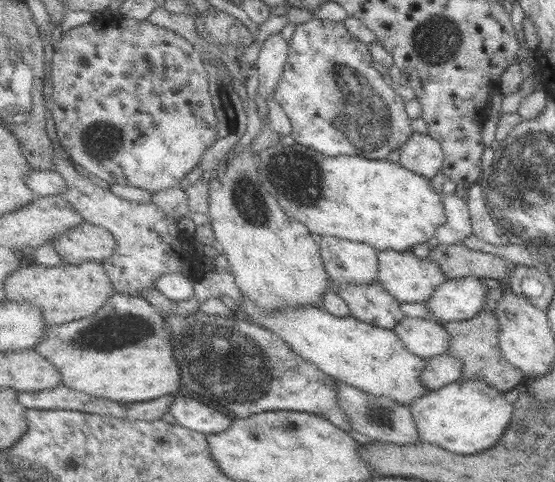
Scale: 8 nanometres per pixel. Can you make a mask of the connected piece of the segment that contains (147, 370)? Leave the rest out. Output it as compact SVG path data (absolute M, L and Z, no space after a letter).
M113 293L103 308L70 323L50 325L34 350L61 371L62 384L115 402L147 402L181 388L181 370L171 347L166 317L145 298Z

